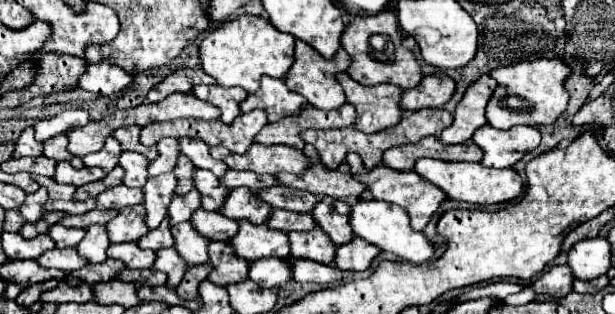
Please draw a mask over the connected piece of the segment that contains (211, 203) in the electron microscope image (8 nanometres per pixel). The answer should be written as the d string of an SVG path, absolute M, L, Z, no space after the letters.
M195 169L193 183L201 193L201 209L205 211L217 211L229 193L229 189L225 189L219 179L207 169Z

